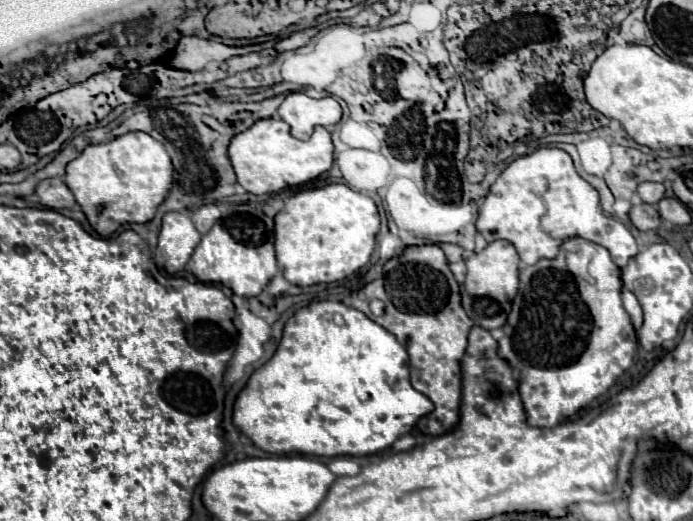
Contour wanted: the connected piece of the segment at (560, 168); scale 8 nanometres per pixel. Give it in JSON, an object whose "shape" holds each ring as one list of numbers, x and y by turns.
{"shape":[[541,148,513,160,491,186,479,210,477,230,487,242,505,238,515,244,525,264,537,264,541,258,555,258,563,240,573,236,605,246,619,268,637,254,633,234,621,222,603,214,599,192,577,174,571,156,559,148]]}

